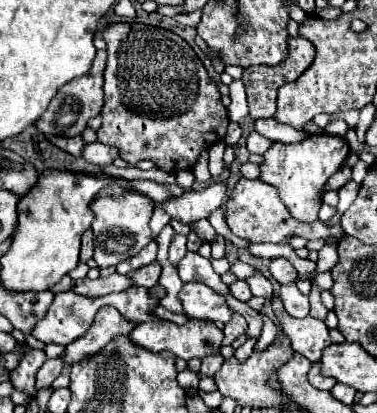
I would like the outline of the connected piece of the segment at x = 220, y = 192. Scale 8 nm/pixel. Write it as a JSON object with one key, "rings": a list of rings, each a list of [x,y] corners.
{"rings":[[[211,182],[203,186],[201,190],[191,190],[185,192],[179,198],[173,198],[173,202],[163,202],[155,206],[165,206],[167,214],[171,218],[177,218],[185,224],[193,224],[201,218],[207,218],[209,212],[213,212],[221,202],[227,192],[227,182]]]}

